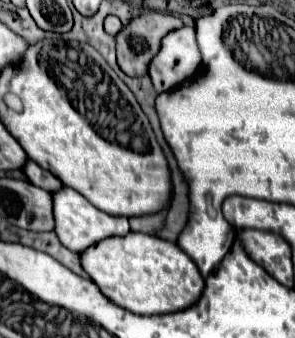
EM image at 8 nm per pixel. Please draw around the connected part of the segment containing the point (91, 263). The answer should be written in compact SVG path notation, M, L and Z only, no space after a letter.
M129 232L125 238L115 236L101 240L99 244L87 248L81 254L81 266L91 276L91 280L99 284L99 288L105 292L109 300L135 314L171 314L191 308L193 304L199 302L205 284L205 278L201 276L197 264L177 244L141 232Z

